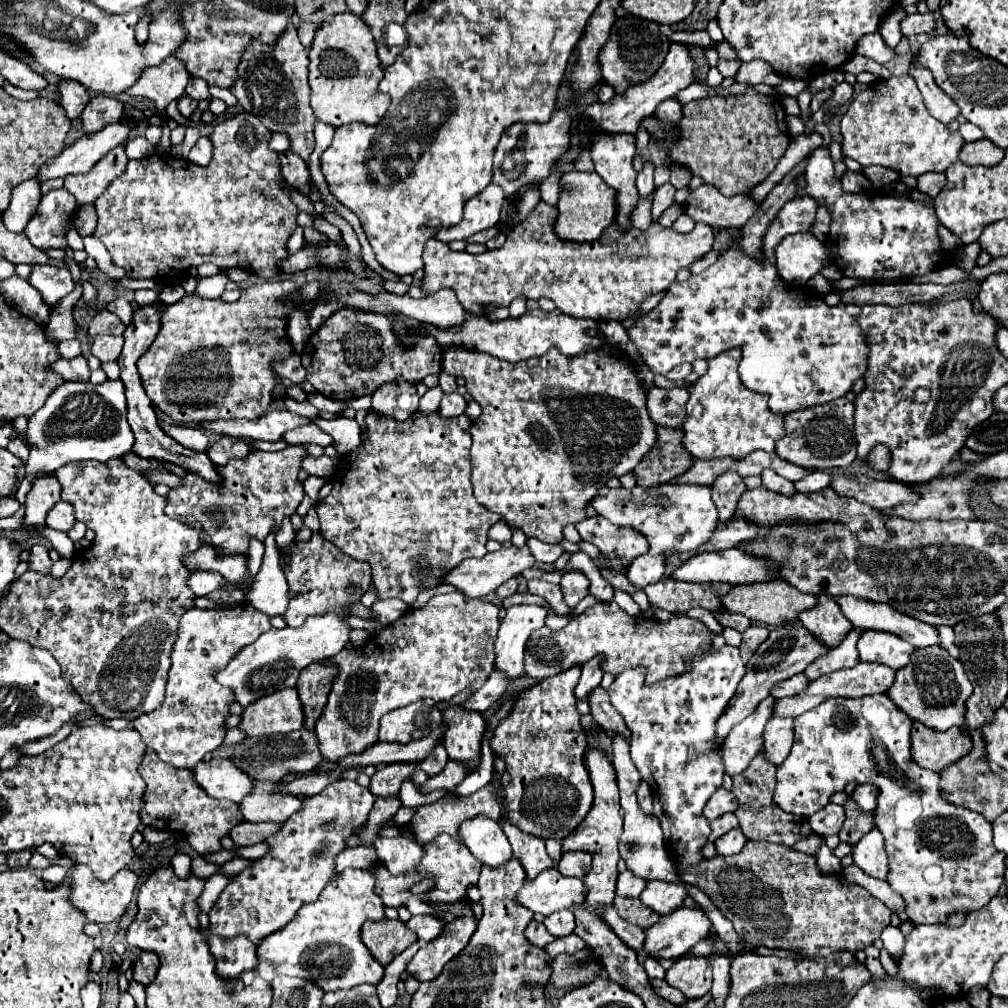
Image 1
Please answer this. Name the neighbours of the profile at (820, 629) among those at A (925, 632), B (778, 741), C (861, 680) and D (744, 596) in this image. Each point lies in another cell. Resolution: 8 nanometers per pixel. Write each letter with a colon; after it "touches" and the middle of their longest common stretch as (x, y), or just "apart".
A: touches (843, 613)
B: apart
C: apart
D: touches (807, 608)

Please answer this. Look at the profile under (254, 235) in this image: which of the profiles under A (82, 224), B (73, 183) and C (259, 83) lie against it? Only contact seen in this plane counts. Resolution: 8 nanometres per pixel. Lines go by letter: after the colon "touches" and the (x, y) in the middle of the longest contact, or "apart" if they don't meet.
A: touches (96, 218)
B: touches (111, 182)
C: touches (258, 119)

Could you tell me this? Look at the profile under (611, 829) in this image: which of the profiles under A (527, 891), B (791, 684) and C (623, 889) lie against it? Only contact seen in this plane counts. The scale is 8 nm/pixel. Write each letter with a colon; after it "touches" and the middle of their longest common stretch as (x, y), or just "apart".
A: touches (584, 891)
B: apart
C: touches (616, 885)

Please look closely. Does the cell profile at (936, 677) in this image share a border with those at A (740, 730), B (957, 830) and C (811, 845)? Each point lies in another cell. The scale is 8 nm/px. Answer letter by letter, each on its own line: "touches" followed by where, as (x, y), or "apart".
A: apart
B: touches (900, 708)
C: apart

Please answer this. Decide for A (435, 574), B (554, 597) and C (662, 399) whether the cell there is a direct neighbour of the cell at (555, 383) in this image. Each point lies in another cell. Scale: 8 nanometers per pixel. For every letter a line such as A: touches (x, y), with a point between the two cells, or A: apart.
A: touches (471, 481)
B: apart
C: touches (648, 412)

